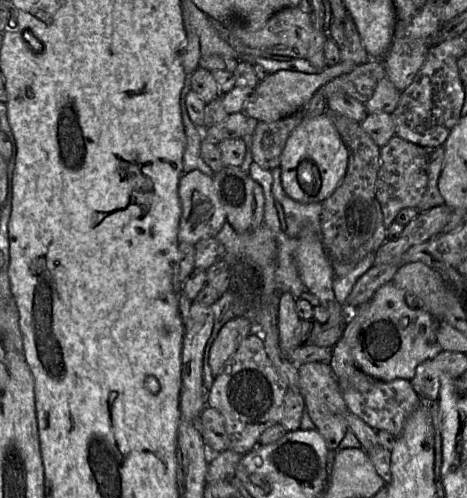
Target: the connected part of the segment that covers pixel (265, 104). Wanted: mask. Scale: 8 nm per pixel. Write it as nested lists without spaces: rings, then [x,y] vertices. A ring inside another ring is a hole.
[[[342,61],[334,66],[327,66],[317,74],[306,74],[298,71],[280,70],[259,81],[255,88],[253,97],[244,108],[247,117],[252,117],[258,121],[271,122],[285,118],[301,109],[306,105],[318,91],[318,89],[330,82],[332,79],[352,72],[356,65],[353,62]]]

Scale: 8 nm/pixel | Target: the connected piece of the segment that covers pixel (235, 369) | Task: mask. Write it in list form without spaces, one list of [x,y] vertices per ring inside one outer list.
[[[250,333],[240,343],[225,370],[216,376],[207,395],[207,405],[217,409],[224,417],[230,450],[245,454],[260,445],[261,434],[270,426],[279,423],[287,390],[287,384],[281,379],[266,353],[262,335]]]

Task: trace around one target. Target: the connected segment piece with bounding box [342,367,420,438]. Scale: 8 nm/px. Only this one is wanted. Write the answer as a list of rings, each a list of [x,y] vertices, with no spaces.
[[[358,367],[349,376],[349,387],[342,390],[342,395],[348,410],[363,420],[375,431],[384,430],[399,437],[408,417],[420,403],[420,397],[415,392],[410,381],[395,379],[382,381],[375,379]]]

